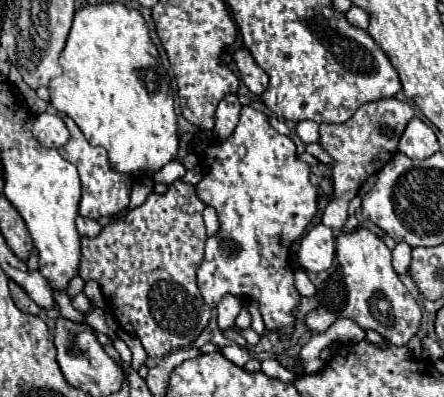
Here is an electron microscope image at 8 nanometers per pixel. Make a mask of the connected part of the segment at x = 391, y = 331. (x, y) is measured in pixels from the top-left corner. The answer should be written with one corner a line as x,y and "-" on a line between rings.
364,227
356,233
344,233
336,239
336,249
340,249
340,265
344,271
344,281
348,285
348,303
340,313
333,313
325,307
310,311
304,321
312,333
324,333
326,321
332,325
340,317
348,317
358,323
364,331
374,329
392,345
408,345
408,341
418,333
422,311
408,289
402,285
398,273
392,269
392,253
384,241

